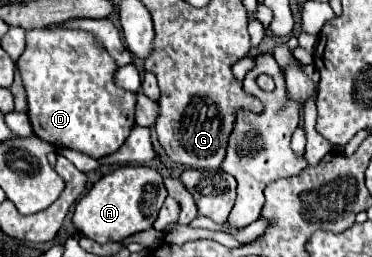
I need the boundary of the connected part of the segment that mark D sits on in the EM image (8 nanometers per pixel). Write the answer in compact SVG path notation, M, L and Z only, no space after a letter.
M28 30L26 32L26 50L18 58L20 76L28 96L28 118L34 134L50 142L54 148L72 148L84 152L92 158L104 158L114 154L124 140L128 138L134 126L134 92L126 92L118 88L112 80L116 70L114 60L106 54L106 50L94 40L92 34L82 30Z

